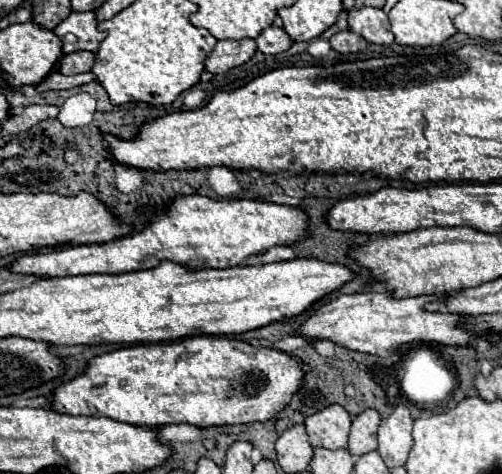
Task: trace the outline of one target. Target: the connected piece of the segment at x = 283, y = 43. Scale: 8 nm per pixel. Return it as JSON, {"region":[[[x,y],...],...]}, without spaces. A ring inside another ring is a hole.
{"region":[[[275,25],[263,29],[261,35],[259,35],[255,41],[257,41],[259,51],[265,53],[265,55],[267,55],[267,53],[269,53],[269,55],[283,53],[283,51],[287,51],[287,49],[293,45],[293,41],[289,39],[289,35],[287,35],[283,29],[275,27]]]}

